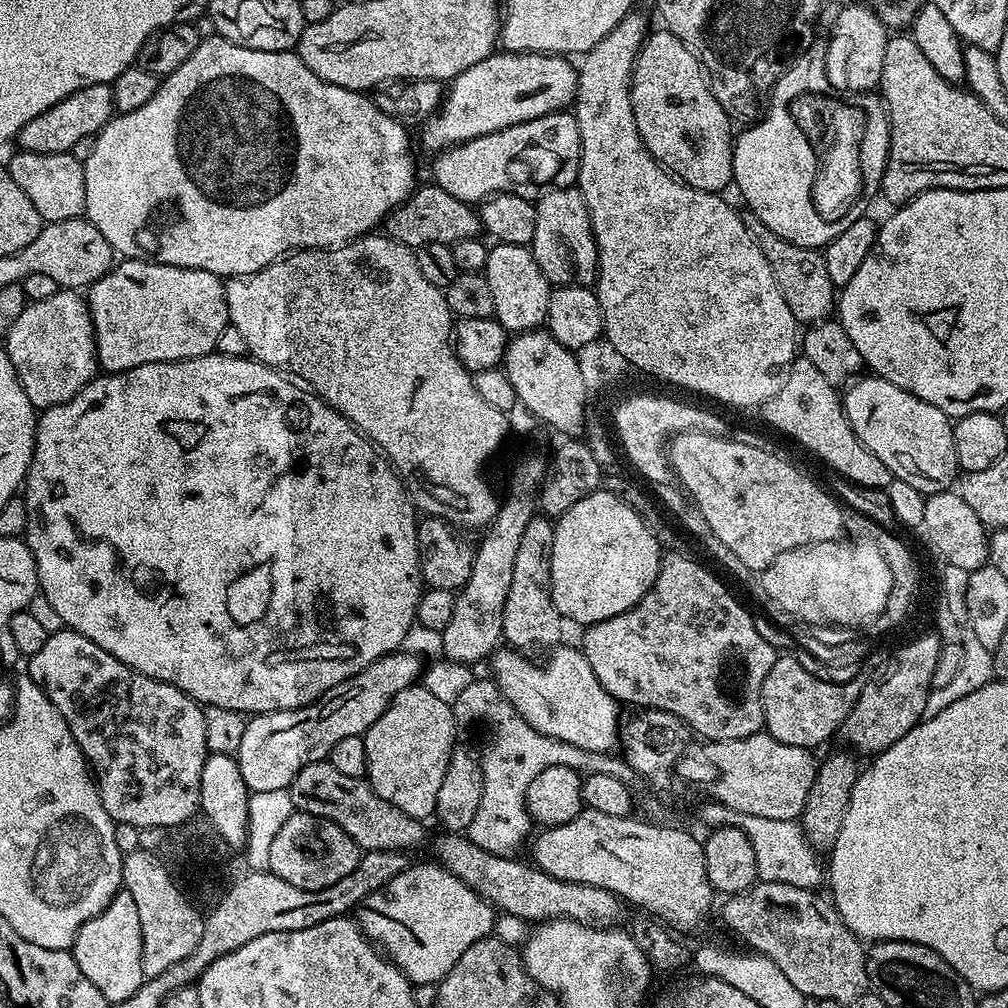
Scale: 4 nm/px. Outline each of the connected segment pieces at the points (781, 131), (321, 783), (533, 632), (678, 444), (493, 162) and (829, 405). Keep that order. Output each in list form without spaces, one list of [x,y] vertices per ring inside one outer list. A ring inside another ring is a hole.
[[[782,110],[769,111],[768,120],[757,119],[744,133],[735,137],[732,146],[732,179],[734,188],[744,195],[751,215],[760,220],[778,238],[786,242],[794,242],[794,246],[806,246],[817,250],[823,249],[842,230],[844,224],[824,224],[816,212],[812,212],[812,204],[808,204],[808,184],[812,184],[812,152],[808,152],[808,144],[804,144],[809,132],[797,127],[790,114]]]
[[[319,760],[298,770],[298,774],[291,782],[290,791],[295,811],[314,814],[318,818],[326,818],[330,822],[334,822],[334,826],[342,826],[342,830],[346,830],[346,834],[350,834],[350,838],[354,838],[354,842],[361,850],[407,853],[408,848],[416,848],[424,840],[425,825],[421,821],[402,814],[402,810],[398,810],[398,806],[386,802],[386,798],[382,798],[376,793],[367,779],[350,778],[339,770],[334,770],[334,766],[327,760]]]
[[[537,514],[526,526],[521,545],[518,546],[518,559],[514,561],[514,579],[510,581],[510,594],[506,594],[506,610],[502,610],[502,630],[503,639],[520,650],[529,650],[528,648],[552,650],[561,643],[562,617],[554,606],[550,578],[554,532],[555,525],[547,517]]]
[[[678,432],[671,437],[670,443],[666,448],[668,462],[672,465],[675,479],[681,480],[683,491],[695,502],[702,515],[706,518],[707,525],[713,530],[713,534],[722,540],[726,546],[736,548],[744,560],[748,560],[748,565],[752,568],[760,568],[760,564],[768,564],[772,561],[772,555],[779,554],[780,548],[792,548],[793,546],[806,546],[807,543],[826,542],[827,540],[839,540],[844,528],[844,512],[836,505],[836,500],[828,492],[823,492],[810,477],[804,472],[799,472],[794,465],[788,460],[783,460],[780,456],[768,452],[767,447],[759,448],[758,446],[745,446],[742,442],[734,442],[730,438],[723,436],[712,436],[708,432]]]
[[[571,111],[551,112],[542,118],[534,118],[530,122],[515,124],[501,132],[479,136],[445,148],[435,157],[432,164],[434,184],[471,206],[479,205],[489,196],[499,192],[518,194],[522,198],[535,201],[537,197],[550,188],[570,188],[580,179],[580,135],[578,122]]]
[[[797,358],[792,361],[783,377],[778,394],[763,405],[764,420],[809,448],[820,460],[825,460],[834,471],[853,485],[862,488],[887,489],[894,477],[878,458],[854,434],[844,413],[844,402],[837,385],[826,382],[826,377],[809,360]]]

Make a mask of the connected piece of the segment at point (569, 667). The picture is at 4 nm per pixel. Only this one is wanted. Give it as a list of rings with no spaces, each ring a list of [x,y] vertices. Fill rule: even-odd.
[[[501,647],[490,657],[491,679],[534,730],[566,742],[572,750],[608,752],[619,742],[620,732],[622,736],[621,705],[598,682],[583,651],[564,647],[557,647],[545,664],[527,660],[523,651]]]

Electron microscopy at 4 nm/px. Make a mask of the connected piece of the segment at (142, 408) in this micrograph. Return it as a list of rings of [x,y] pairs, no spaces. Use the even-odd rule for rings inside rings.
[[[213,354],[199,356],[189,360],[167,360],[166,362],[150,362],[146,366],[134,366],[125,372],[109,372],[97,375],[84,389],[70,402],[62,402],[53,408],[43,409],[36,421],[36,441],[34,454],[28,467],[28,475],[24,478],[22,495],[28,511],[28,531],[26,539],[30,550],[34,554],[34,562],[38,570],[39,591],[48,599],[50,606],[54,606],[62,617],[64,628],[73,632],[81,632],[90,642],[102,646],[107,654],[114,654],[118,662],[134,672],[141,672],[155,680],[166,682],[178,690],[182,690],[189,698],[201,706],[218,706],[225,710],[241,714],[259,714],[261,712],[285,712],[291,708],[305,708],[324,696],[334,686],[354,678],[366,666],[378,662],[382,657],[389,656],[397,651],[400,644],[408,636],[408,631],[416,624],[416,611],[420,601],[420,593],[425,591],[426,585],[420,575],[420,551],[418,550],[418,509],[412,502],[399,472],[388,463],[379,448],[352,424],[338,410],[334,410],[321,400],[315,392],[299,383],[293,382],[285,373],[267,368],[259,360],[248,356],[230,358]]]

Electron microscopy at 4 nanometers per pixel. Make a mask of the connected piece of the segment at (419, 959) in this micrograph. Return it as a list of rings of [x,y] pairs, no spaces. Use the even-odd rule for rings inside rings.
[[[439,863],[416,864],[408,866],[396,877],[390,878],[387,885],[369,894],[355,909],[354,919],[360,926],[360,931],[376,945],[383,955],[396,964],[404,972],[404,977],[413,985],[432,984],[444,979],[445,974],[484,936],[493,935],[498,915],[488,901],[483,900],[466,882],[454,878]]]

